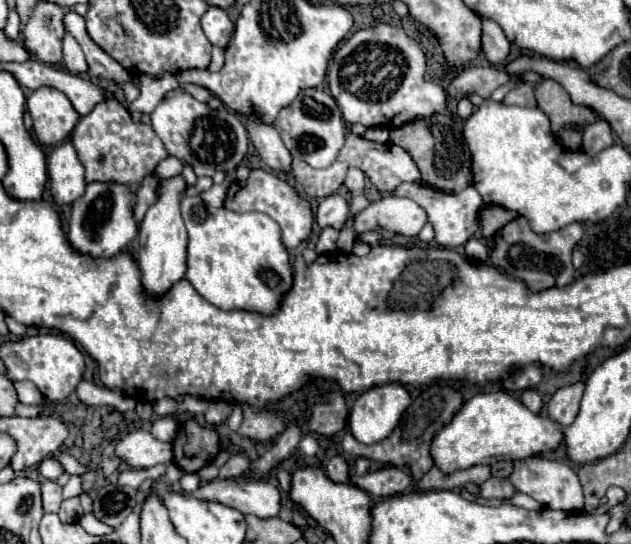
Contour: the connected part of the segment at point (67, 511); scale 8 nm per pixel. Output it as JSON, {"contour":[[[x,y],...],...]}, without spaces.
{"contour":[[[78,496],[64,500],[62,506],[60,506],[60,512],[58,512],[58,516],[60,516],[60,520],[62,520],[64,524],[76,522],[82,514],[84,514],[84,510],[82,510],[82,504],[80,504],[80,498],[78,498]]]}

